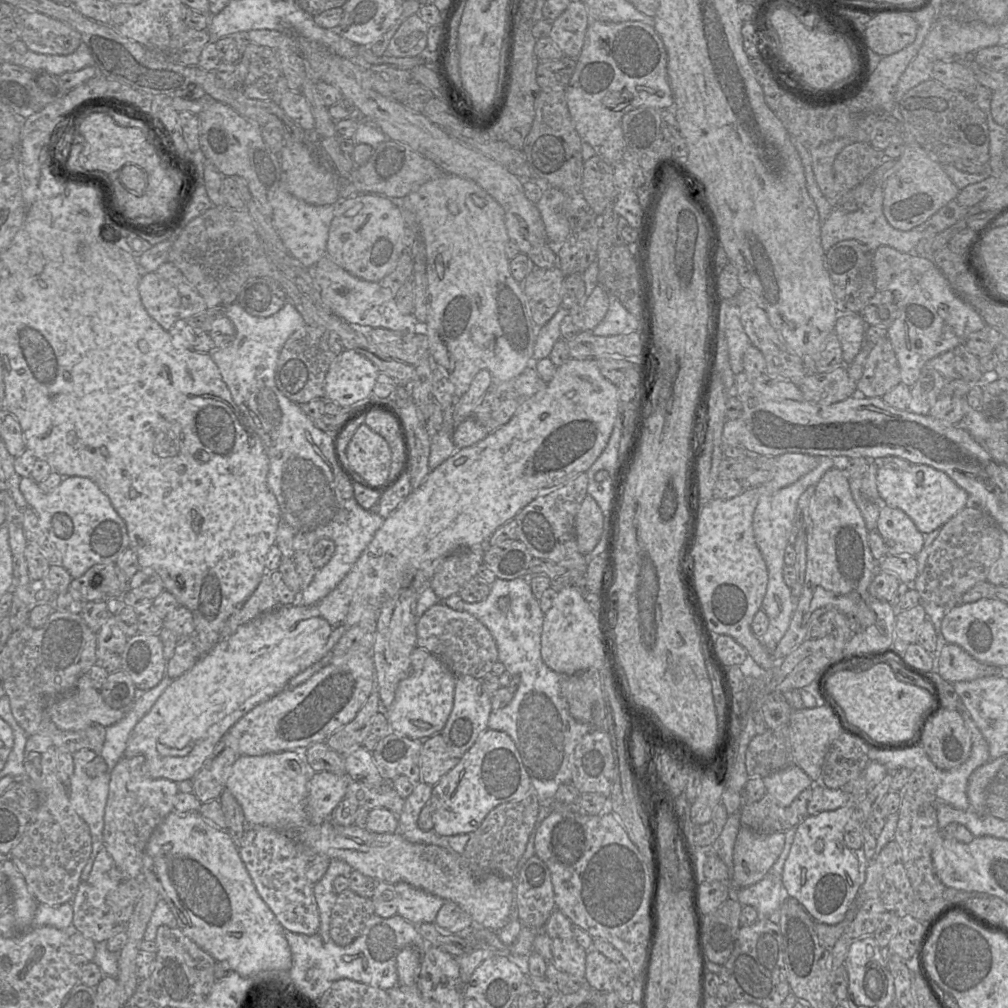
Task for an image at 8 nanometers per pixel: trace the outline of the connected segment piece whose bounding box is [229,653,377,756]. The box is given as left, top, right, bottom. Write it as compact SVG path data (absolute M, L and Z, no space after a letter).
M346 653L312 675L304 683L283 689L273 697L257 704L243 715L229 732L237 740L238 755L261 756L296 748L307 748L316 742L325 742L336 730L352 721L373 690L377 690L376 674L371 653Z

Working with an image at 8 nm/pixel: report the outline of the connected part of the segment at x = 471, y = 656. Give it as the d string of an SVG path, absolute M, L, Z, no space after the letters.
M442 603L430 607L417 620L416 633L416 646L438 657L456 676L469 675L482 679L498 661L497 645L488 628L471 614L453 610Z

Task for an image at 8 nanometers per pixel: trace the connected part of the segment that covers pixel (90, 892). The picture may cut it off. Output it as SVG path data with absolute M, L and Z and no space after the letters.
M103 846L98 852L92 870L87 880L82 881L75 896L73 904L72 929L81 933L84 937L95 943L107 942L114 933L117 925L112 909L106 902L108 893L116 888L124 880L122 872L117 867L114 859Z

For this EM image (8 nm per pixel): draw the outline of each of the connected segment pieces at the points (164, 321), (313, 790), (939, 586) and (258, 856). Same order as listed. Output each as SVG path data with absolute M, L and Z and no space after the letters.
M156 272L143 273L138 289L149 316L169 331L179 319L181 297L178 289Z
M314 772L308 781L307 814L311 823L328 820L346 794L347 776L331 772Z
M969 504L940 528L930 546L924 570L916 577L913 587L921 601L952 608L960 603L960 598L967 590L986 581L1000 551L1000 527L984 509Z
M247 822L239 853L257 892L285 931L308 936L316 934L320 925L319 910L313 892L314 884L308 881L305 874L307 864L314 854L289 833L268 826L248 825Z

